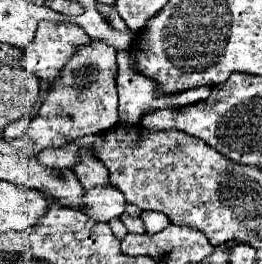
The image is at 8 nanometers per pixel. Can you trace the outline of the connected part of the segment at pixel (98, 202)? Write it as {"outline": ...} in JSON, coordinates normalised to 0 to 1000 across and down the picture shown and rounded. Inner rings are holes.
{"outline":[[[427,697],[359,705],[328,720],[328,742],[313,742],[313,780],[298,780],[305,803],[344,818],[359,841],[420,841],[443,818],[466,818],[481,795],[481,758],[450,712]]]}

